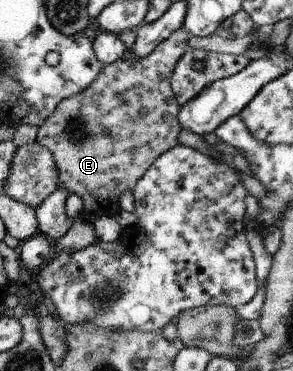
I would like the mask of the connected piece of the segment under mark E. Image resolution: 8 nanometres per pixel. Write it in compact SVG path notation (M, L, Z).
M179 28L149 55L138 58L130 54L104 66L96 80L84 92L60 103L52 116L39 126L37 142L54 155L59 173L58 189L65 190L69 196L80 197L83 209L118 209L116 203L120 195L136 189L140 179L148 173L157 159L179 143L177 140L182 128L178 115L181 106L172 92L171 76L178 61L186 53L188 39L190 35L186 30Z

